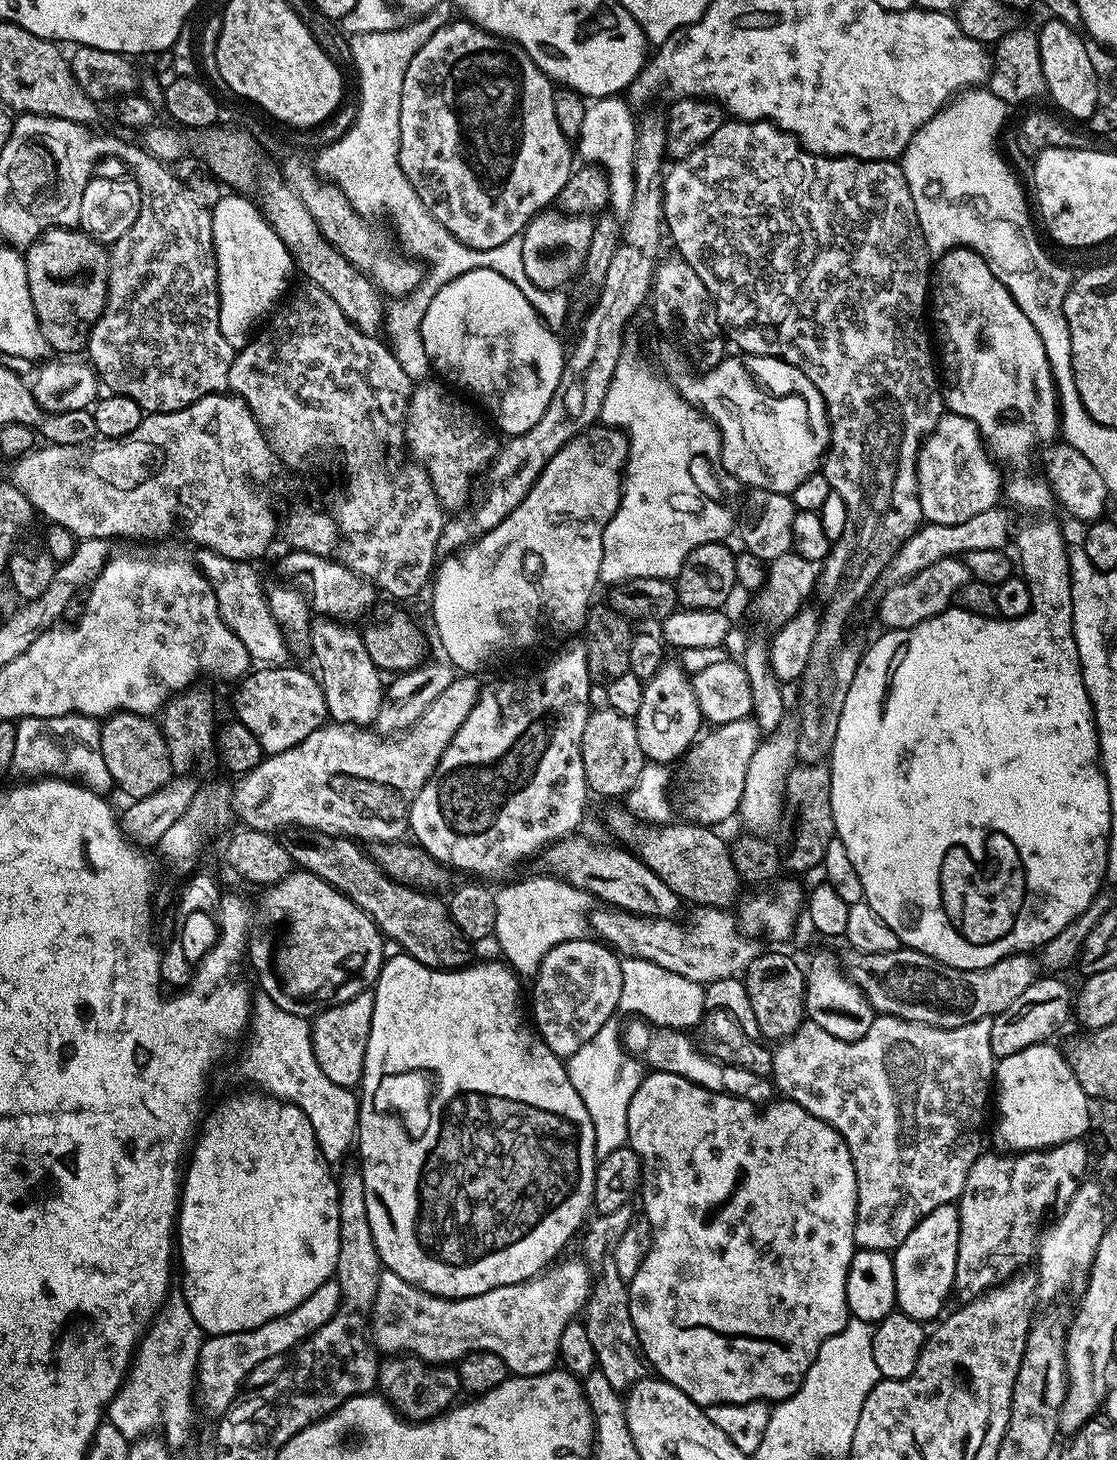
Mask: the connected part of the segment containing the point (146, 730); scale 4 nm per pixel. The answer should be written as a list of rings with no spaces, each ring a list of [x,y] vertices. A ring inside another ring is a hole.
[[[115,712],[107,717],[100,728],[102,758],[110,771],[115,787],[128,795],[129,799],[149,796],[172,780],[175,773],[171,764],[162,729],[151,717],[133,712]]]

